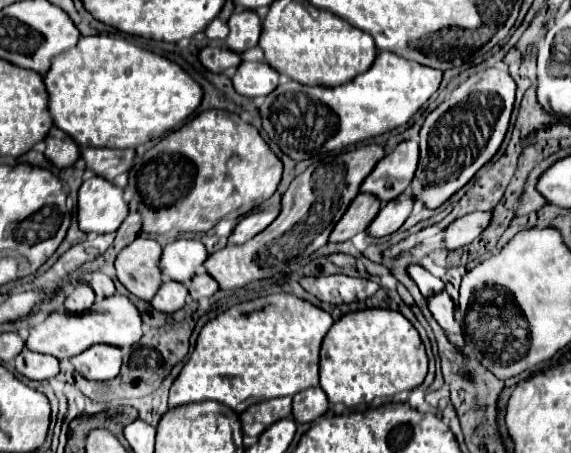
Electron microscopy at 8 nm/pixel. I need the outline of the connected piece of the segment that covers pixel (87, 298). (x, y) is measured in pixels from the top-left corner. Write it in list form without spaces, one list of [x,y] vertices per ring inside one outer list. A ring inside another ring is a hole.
[[[74,285],[74,289],[64,301],[64,307],[68,313],[82,313],[90,309],[92,303],[94,303],[94,291],[90,289],[90,285]]]

